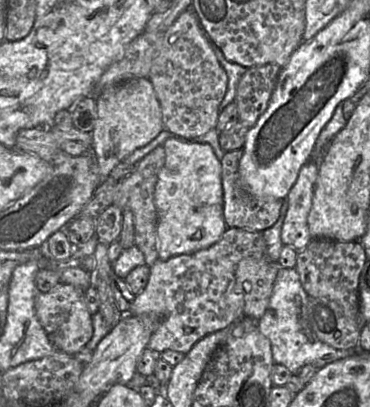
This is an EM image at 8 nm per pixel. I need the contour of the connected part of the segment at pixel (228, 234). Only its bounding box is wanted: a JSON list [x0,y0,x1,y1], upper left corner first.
[124,228,267,354]

